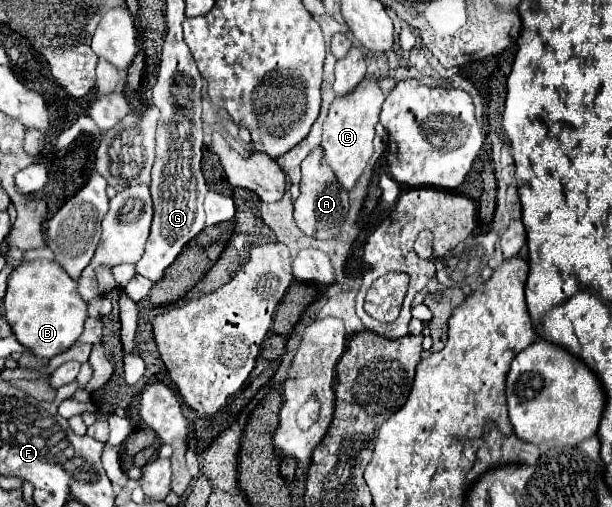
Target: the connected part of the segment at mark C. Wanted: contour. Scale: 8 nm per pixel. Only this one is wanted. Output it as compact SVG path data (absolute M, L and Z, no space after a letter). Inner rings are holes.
M363 80L349 96L335 98L323 126L323 142L321 148L325 152L325 160L329 168L335 172L337 182L351 190L357 184L357 178L363 174L371 154L373 154L373 138L375 138L375 124L379 122L381 106L383 106L383 92L377 80Z

